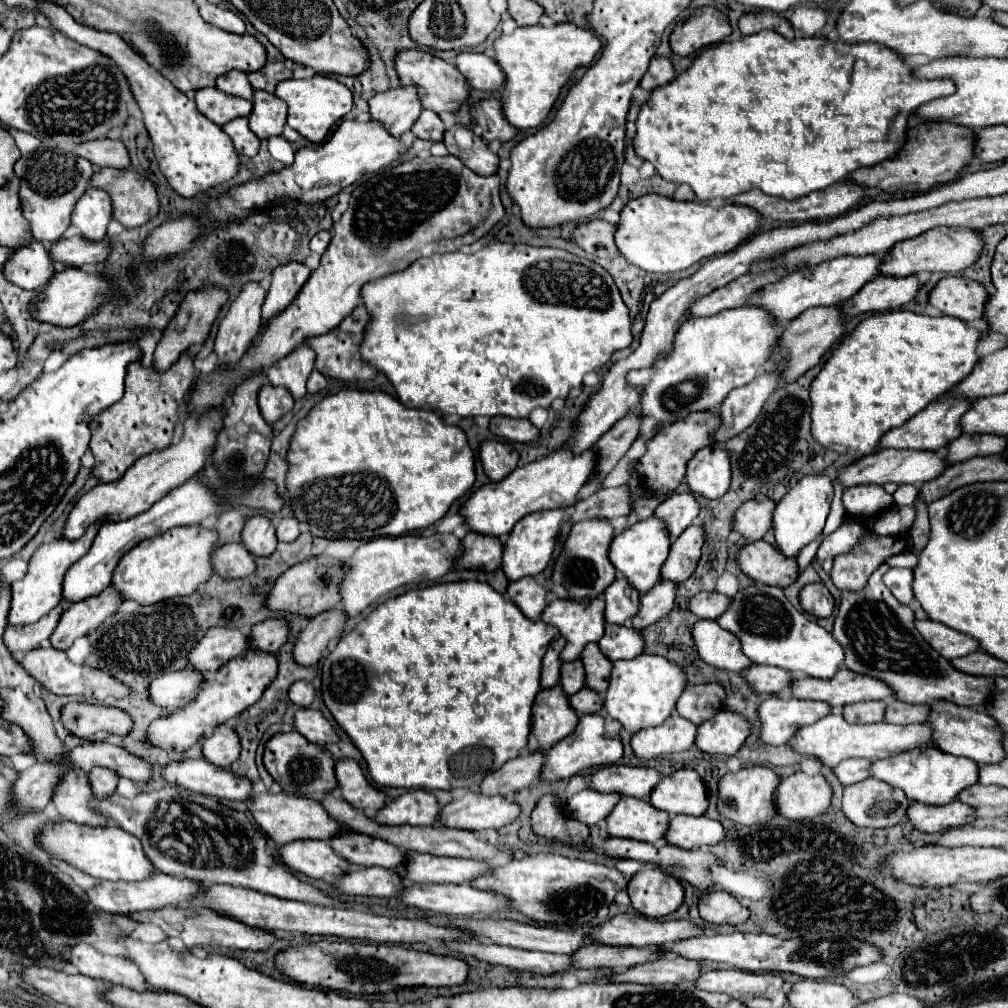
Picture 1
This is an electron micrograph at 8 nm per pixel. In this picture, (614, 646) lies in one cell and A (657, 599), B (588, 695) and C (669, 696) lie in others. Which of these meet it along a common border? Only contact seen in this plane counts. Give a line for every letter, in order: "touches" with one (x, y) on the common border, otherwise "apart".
A: touches (634, 627)
B: apart
C: touches (629, 658)

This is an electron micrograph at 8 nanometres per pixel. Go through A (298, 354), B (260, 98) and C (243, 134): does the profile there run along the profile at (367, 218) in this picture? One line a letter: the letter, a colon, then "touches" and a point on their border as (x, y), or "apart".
A: touches (285, 355)
B: apart
C: apart

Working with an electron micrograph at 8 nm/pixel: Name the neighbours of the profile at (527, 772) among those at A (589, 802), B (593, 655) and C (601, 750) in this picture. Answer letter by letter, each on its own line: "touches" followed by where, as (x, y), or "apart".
A: apart
B: apart
C: touches (543, 764)

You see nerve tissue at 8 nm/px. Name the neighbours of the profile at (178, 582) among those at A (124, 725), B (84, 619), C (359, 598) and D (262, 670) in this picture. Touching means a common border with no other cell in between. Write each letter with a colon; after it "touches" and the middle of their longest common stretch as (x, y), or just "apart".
A: apart
B: touches (117, 591)
C: apart
D: apart

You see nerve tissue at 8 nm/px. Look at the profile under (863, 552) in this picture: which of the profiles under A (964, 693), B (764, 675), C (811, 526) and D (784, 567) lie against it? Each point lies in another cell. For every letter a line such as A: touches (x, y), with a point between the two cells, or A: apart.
A: touches (867, 581)
B: apart
C: apart
D: apart

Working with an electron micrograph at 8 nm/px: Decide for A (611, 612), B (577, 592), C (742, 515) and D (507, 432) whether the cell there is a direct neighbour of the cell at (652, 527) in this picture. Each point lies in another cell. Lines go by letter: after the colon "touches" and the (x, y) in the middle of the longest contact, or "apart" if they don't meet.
A: touches (630, 583)
B: touches (610, 559)
C: apart
D: apart

